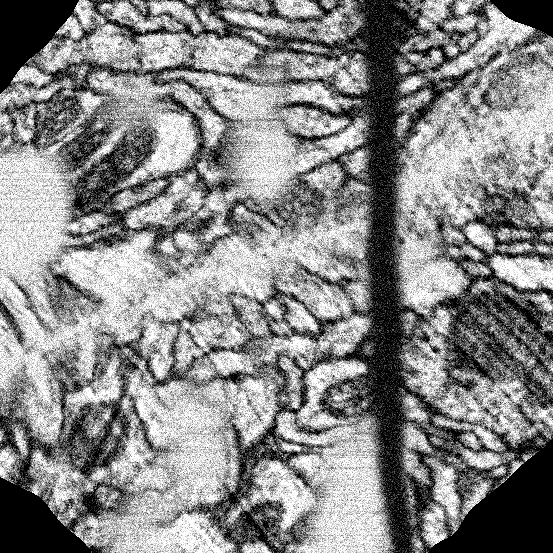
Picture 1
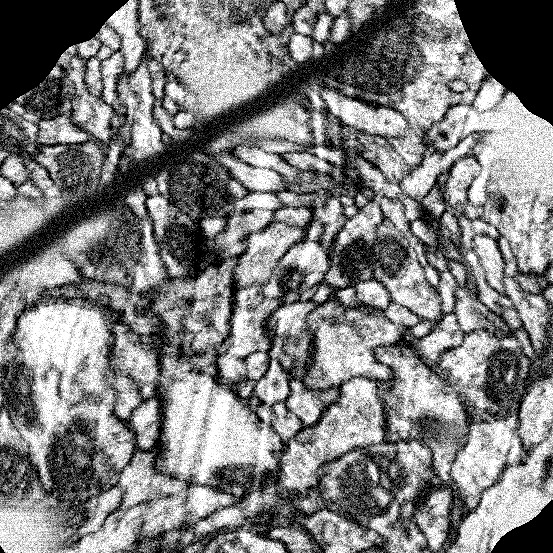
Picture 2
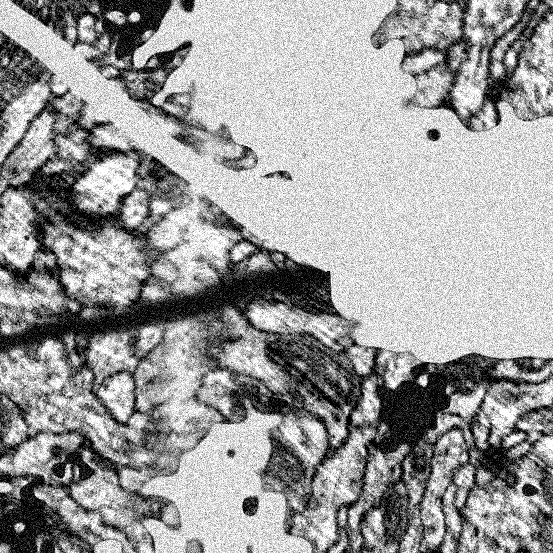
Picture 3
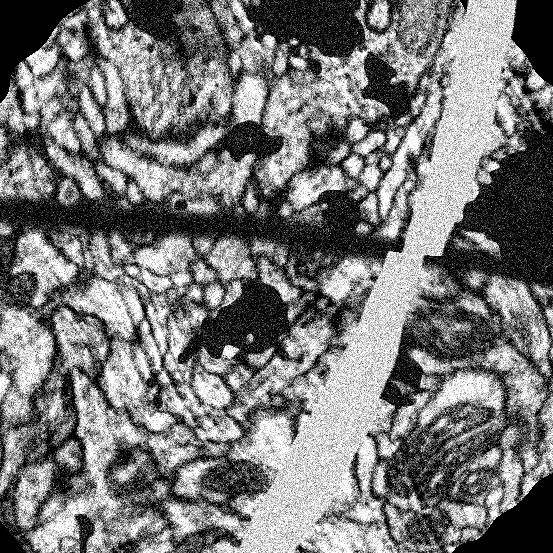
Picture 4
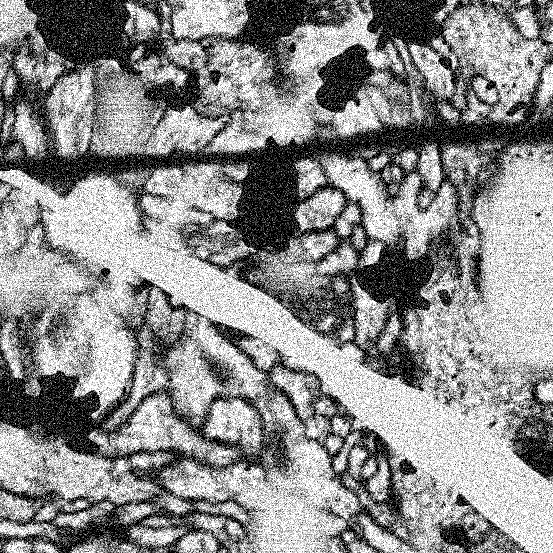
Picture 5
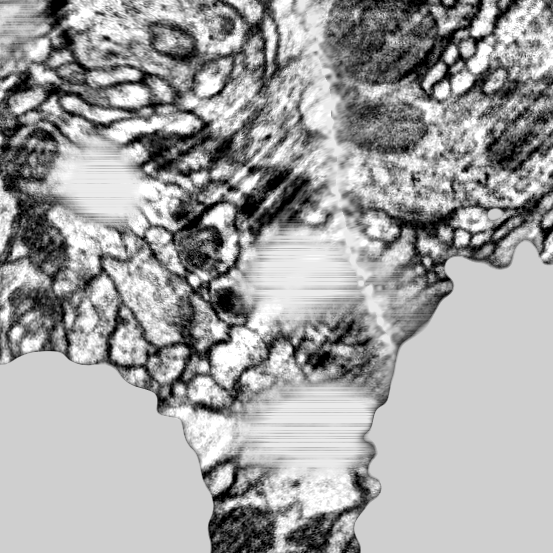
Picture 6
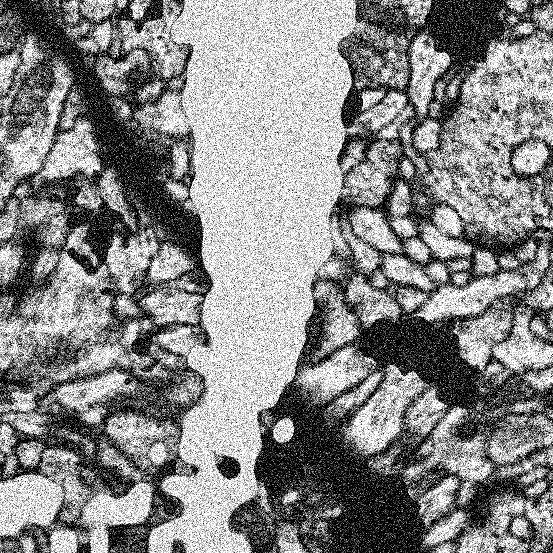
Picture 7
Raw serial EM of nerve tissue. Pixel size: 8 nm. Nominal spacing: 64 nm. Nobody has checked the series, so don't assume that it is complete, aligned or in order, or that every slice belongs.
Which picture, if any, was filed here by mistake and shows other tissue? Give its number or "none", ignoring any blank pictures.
none

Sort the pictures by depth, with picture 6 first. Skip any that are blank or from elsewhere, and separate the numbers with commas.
6, 2, 5, 1, 4, 7, 3

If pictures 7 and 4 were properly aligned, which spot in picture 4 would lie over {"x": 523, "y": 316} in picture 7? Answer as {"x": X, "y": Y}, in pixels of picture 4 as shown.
{"x": 490, "y": 164}

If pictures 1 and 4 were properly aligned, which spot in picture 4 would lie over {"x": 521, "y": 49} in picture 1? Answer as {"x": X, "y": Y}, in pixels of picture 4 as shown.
{"x": 442, "y": 21}

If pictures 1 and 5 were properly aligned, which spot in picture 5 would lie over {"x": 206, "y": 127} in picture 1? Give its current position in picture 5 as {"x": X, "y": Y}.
{"x": 137, "y": 380}

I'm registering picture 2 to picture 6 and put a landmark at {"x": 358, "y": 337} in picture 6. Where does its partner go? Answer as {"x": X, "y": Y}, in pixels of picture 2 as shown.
{"x": 166, "y": 194}

